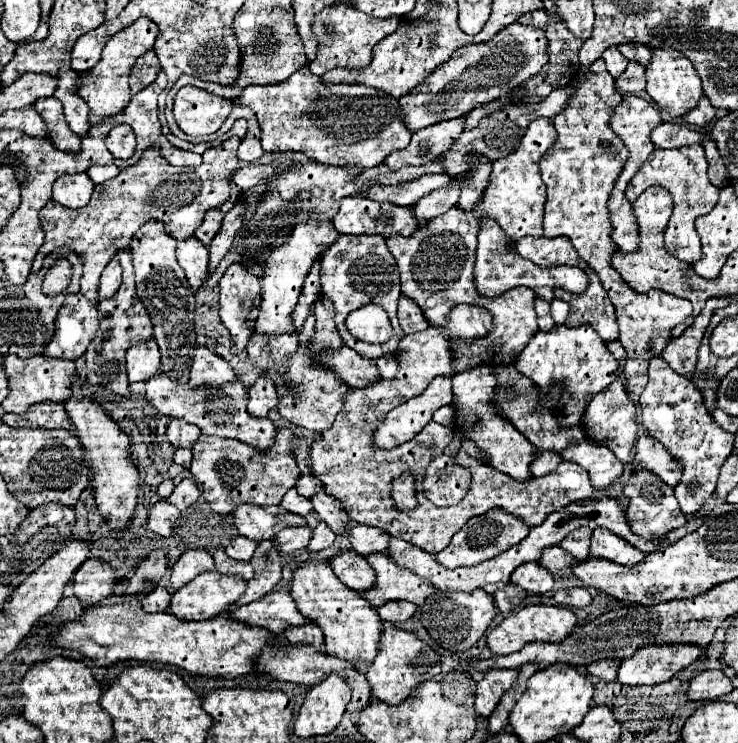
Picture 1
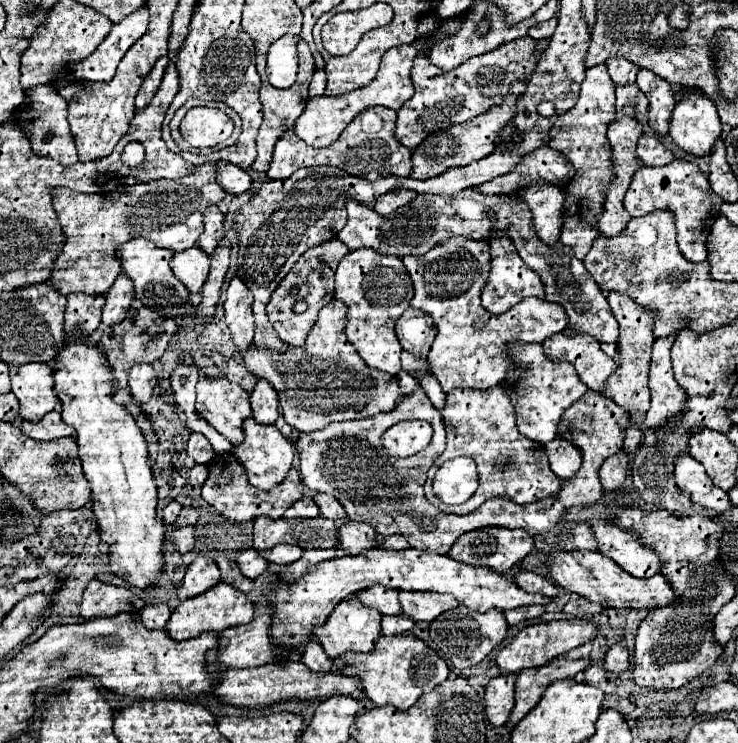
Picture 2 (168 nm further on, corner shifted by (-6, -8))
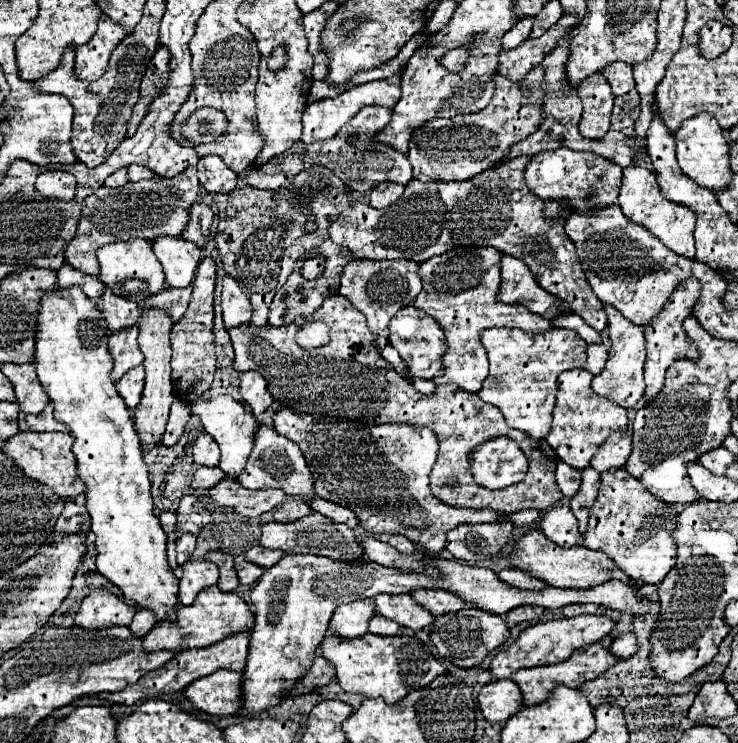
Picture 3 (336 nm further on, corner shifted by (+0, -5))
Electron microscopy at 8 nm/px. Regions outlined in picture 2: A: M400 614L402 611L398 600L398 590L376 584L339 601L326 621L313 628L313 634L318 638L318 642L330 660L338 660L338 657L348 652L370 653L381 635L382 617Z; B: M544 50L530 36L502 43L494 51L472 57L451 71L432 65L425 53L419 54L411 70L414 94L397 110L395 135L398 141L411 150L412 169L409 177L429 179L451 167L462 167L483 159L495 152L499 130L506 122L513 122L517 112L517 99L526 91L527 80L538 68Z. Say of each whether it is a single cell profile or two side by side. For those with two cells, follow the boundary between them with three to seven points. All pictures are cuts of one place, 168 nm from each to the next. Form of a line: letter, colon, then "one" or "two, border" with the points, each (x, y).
A: two, border (356, 594), (355, 596), (364, 605), (375, 608), (383, 615)
B: two, border (526, 80), (518, 80), (501, 105), (432, 132), (411, 150)

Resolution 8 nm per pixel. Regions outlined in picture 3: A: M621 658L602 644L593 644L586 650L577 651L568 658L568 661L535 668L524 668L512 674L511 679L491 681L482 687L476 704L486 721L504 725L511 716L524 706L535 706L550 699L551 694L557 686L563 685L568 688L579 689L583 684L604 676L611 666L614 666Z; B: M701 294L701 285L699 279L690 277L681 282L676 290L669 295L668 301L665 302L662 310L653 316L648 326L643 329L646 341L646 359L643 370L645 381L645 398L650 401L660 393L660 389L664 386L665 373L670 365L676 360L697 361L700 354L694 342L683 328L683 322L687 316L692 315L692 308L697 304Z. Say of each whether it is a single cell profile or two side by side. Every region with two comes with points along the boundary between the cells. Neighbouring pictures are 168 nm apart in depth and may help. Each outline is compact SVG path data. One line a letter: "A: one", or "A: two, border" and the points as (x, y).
A: two, border (510, 679), (519, 687), (524, 705)
B: one

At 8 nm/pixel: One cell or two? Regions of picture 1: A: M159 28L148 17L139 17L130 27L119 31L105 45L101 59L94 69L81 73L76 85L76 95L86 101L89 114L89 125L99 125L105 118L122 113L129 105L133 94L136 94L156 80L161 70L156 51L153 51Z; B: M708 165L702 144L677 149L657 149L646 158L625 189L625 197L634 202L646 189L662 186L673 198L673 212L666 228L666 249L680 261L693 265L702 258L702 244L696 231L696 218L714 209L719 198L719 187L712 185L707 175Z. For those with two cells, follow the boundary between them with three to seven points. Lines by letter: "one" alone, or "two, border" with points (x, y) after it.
A: two, border (152, 50), (147, 50), (131, 68), (128, 84), (132, 94)
B: one

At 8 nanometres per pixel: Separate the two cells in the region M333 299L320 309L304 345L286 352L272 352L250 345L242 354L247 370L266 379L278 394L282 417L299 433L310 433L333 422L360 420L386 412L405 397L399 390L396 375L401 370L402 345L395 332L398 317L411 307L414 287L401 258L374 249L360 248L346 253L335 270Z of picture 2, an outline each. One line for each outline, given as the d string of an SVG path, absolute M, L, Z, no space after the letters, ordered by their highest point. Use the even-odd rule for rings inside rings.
M369 248L349 251L338 262L332 295L346 305L346 338L350 341L350 344L354 345L356 352L362 357L366 366L379 369L379 372L389 373L390 376L396 376L401 370L400 354L403 353L403 348L396 336L395 323L398 317L411 307L410 301L414 295L410 274L408 274L401 258L385 255Z
M333 297L320 309L304 345L294 346L294 349L286 352L272 352L250 345L249 350L242 354L247 370L256 377L266 379L274 387L278 394L281 415L296 432L310 433L323 429L333 422L372 417L377 413L391 410L396 402L405 397L399 390L396 376L390 376L389 373L379 372L379 369L366 366L354 345L350 344L345 332L346 312L346 305Z

